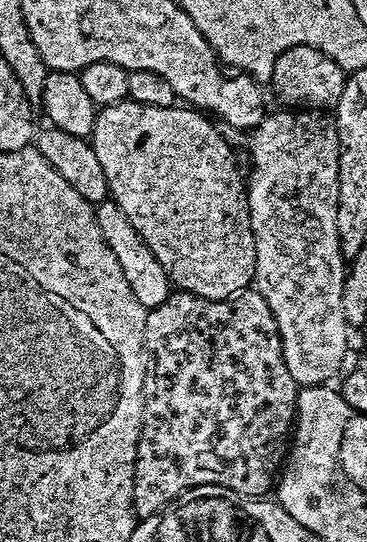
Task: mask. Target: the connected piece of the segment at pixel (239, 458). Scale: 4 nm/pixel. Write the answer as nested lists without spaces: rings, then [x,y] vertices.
[[[240,293],[231,299],[223,299],[220,303],[200,303],[197,299],[171,297],[161,309],[148,311],[143,334],[143,405],[139,421],[139,443],[135,446],[132,511],[139,519],[148,519],[157,508],[170,503],[181,493],[202,487],[217,489],[223,495],[233,495],[237,499],[258,496],[264,490],[277,459],[277,448],[280,446],[279,430],[284,430],[285,427],[291,389],[292,384],[287,382],[286,374],[281,373],[281,365],[277,361],[277,353],[271,340],[271,331],[251,294]]]

